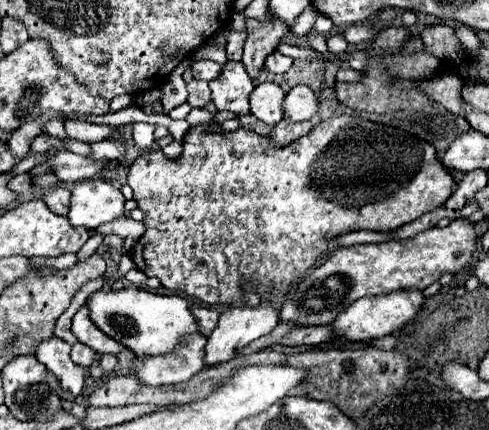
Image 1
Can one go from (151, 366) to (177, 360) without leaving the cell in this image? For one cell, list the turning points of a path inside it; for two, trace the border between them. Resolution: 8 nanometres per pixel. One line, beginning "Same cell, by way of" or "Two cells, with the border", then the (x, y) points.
Same cell, by way of (164, 363)

